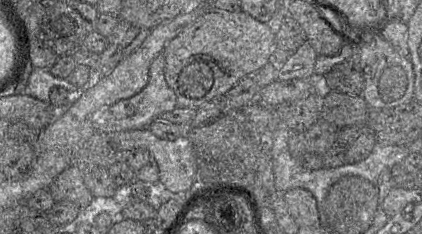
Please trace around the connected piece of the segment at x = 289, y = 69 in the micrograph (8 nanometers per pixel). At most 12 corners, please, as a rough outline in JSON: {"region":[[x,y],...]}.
{"region":[[305,41],[283,64],[278,80],[314,79],[317,54]]}

